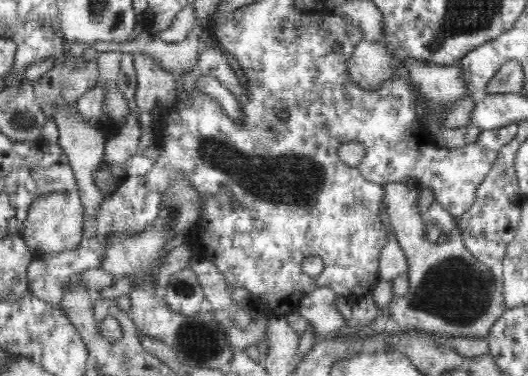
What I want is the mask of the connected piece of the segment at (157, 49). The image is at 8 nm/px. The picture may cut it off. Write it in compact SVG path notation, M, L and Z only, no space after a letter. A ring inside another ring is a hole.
M197 24L182 42L164 42L159 36L142 31L135 40L115 46L122 53L144 53L154 59L154 63L177 77L196 69L199 61L200 34L203 26Z

